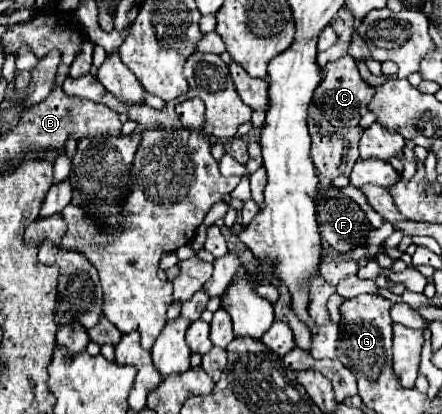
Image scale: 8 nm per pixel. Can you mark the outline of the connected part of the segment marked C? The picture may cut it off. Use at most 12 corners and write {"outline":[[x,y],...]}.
{"outline":[[350,55],[330,61],[314,93],[334,127],[358,127],[376,93]]}

